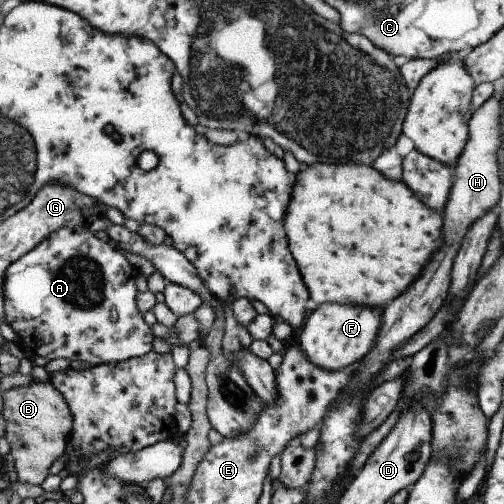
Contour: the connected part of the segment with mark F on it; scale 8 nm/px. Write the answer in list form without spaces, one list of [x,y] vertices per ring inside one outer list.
[[[324,303],[309,312],[299,336],[302,352],[318,368],[339,371],[359,362],[373,347],[380,324],[381,310],[358,305]]]

